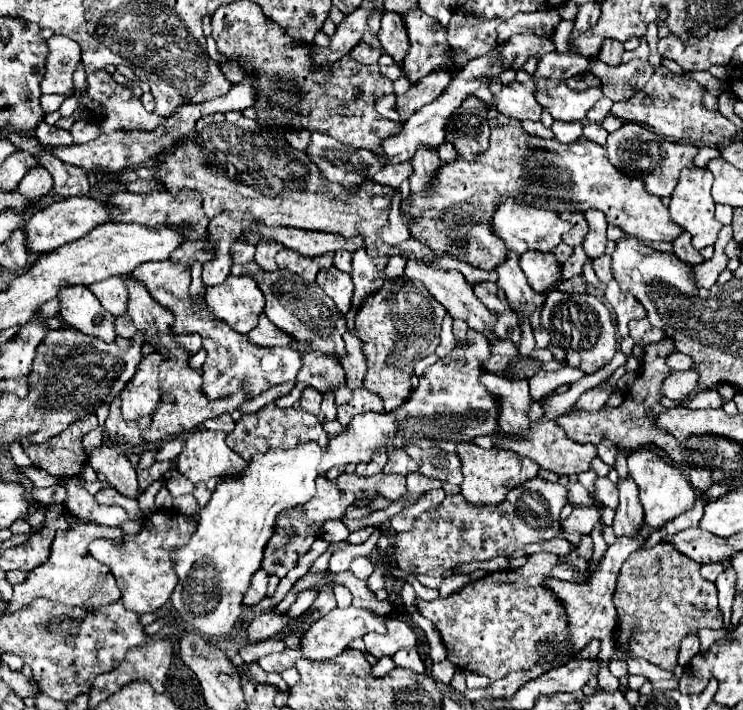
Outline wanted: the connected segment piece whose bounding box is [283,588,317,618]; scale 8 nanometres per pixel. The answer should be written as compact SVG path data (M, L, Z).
M313 588L313 592L309 594L309 590L303 590L299 596L297 596L297 600L293 602L293 606L289 606L285 612L283 612L283 616L285 618L297 618L297 616L301 616L305 610L309 610L311 606L313 606L313 602L315 602L315 588Z

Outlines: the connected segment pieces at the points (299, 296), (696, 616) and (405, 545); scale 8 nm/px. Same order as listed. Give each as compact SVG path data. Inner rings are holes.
M255 262L241 264L241 266L233 266L231 274L237 274L237 276L251 276L251 278L259 284L259 288L261 288L261 292L263 292L263 296L265 296L265 300L267 300L265 310L263 310L265 316L267 316L275 326L279 326L283 332L289 332L289 336L293 336L293 338L297 340L297 348L299 348L299 350L321 350L321 352L331 354L331 356L343 356L345 344L343 344L343 338L341 338L341 336L343 336L343 332L347 330L345 320L341 320L341 314L337 312L333 300L329 300L329 296L325 296L325 292L323 292L315 282L313 282L313 284L307 284L305 280L301 280L297 274L293 274L293 272L289 272L289 270L265 272L265 270L261 270Z
M665 540L653 548L635 550L623 564L615 588L617 648L627 656L641 656L663 670L673 670L683 636L701 628L721 628L723 614L717 606L717 588L701 578L699 570L699 562Z
M533 478L513 488L507 494L507 498L495 506L473 506L461 494L449 494L437 510L419 516L409 532L395 534L393 538L395 560L399 568L403 570L411 570L417 574L427 574L427 576L443 576L447 570L463 562L491 560L497 556L509 558L515 550L525 548L531 542L543 542L543 540L555 538L559 534L559 514L565 504L567 504L567 488L557 482L547 482L541 478Z

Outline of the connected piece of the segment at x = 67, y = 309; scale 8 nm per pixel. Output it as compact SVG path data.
M87 286L63 288L59 292L61 310L59 318L85 334L103 338L105 342L115 340L115 316L109 314L97 296Z

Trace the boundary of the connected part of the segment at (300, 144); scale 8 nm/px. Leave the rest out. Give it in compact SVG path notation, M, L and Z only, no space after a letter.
M299 128L295 132L285 132L285 138L293 148L305 152L309 146L309 140L311 140L311 132L305 132L305 128Z

